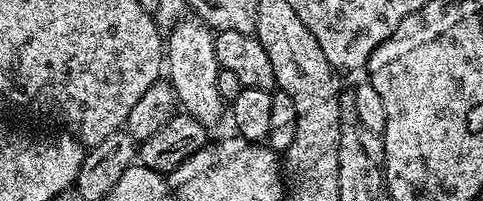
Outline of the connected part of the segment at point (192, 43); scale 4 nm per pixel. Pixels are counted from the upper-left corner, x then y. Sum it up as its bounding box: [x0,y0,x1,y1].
[167,19,226,127]

